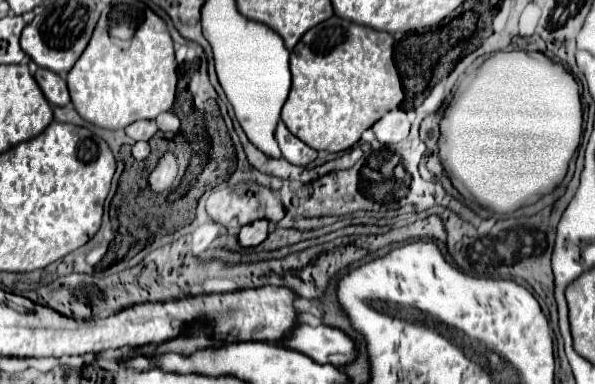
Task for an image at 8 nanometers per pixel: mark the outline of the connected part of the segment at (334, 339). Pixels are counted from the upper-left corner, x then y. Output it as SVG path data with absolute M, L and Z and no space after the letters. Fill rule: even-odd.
M300 324L282 340L282 344L298 352L302 350L302 354L310 356L318 364L334 364L338 368L352 364L358 358L356 342L340 328L332 326L312 328Z

